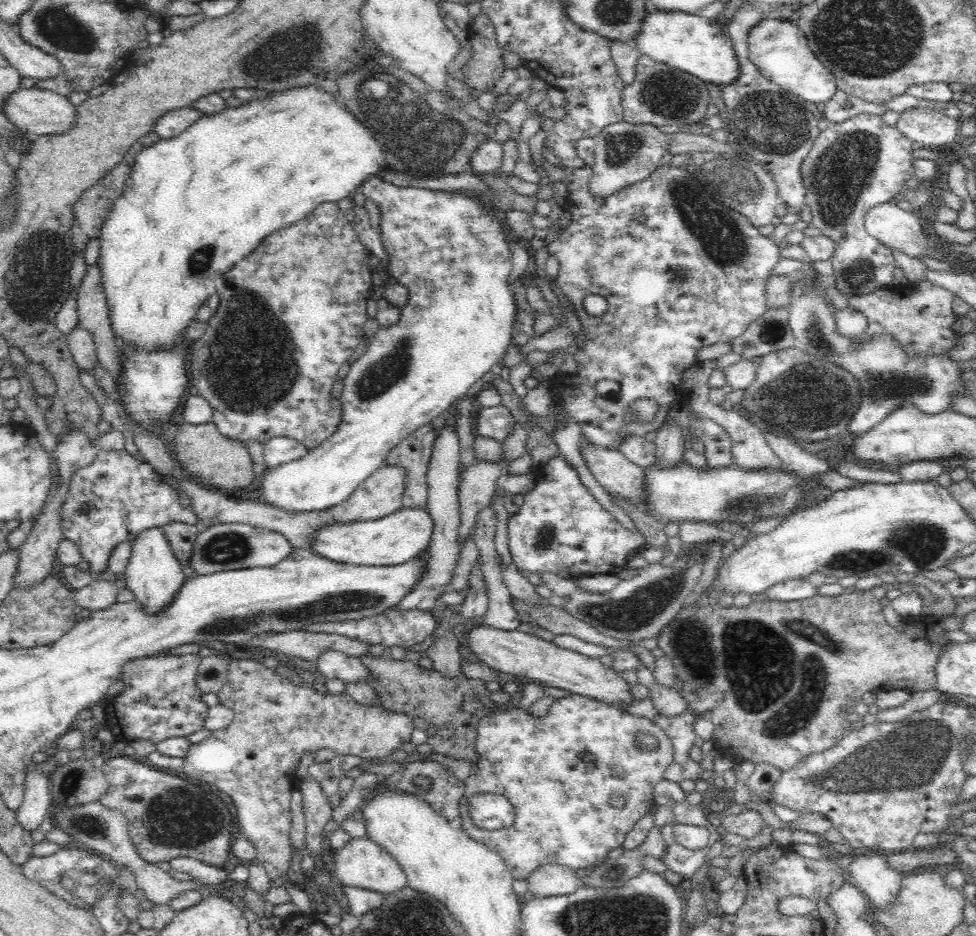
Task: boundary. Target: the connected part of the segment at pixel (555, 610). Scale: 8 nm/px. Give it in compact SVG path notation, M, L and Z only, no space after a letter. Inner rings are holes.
M511 596L510 605L516 609L516 612L528 612L537 620L537 624L550 630L554 635L571 634L580 638L584 642L591 642L604 648L630 648L632 640L618 640L612 636L606 636L598 632L590 624L578 620L570 615L568 611L554 605L538 602L538 604L528 604Z

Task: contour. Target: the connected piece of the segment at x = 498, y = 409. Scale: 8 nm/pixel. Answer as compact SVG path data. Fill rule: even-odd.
M505 406L481 407L473 417L474 433L501 442L513 431L516 418Z

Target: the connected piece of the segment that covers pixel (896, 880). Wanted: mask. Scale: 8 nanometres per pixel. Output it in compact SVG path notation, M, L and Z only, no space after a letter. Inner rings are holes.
M868 849L856 855L846 870L847 879L863 892L869 905L886 910L898 896L904 875L886 862L887 852Z

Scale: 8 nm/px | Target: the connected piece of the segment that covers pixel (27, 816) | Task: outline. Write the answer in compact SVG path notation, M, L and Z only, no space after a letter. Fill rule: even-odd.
M28 764L26 768L23 801L15 812L20 825L30 833L39 830L40 823L48 818L49 810L53 808L49 776L37 772L33 766Z

